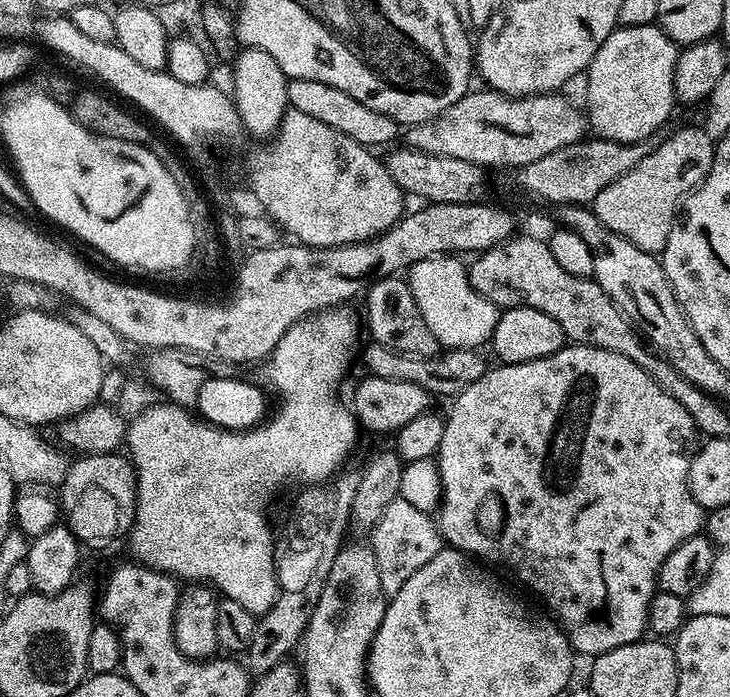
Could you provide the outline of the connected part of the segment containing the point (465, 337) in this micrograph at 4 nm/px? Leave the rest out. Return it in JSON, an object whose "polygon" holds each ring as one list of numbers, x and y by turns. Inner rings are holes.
{"polygon":[[434,255,413,264,407,269,406,279,408,288,414,296,414,302,426,326,430,328,430,334,438,338,438,342,445,349,450,348,475,348,479,349,480,344,487,345,492,339,492,331,496,325,498,315,497,305,492,304,485,296,482,296,472,289,468,282,465,261,455,255]]}

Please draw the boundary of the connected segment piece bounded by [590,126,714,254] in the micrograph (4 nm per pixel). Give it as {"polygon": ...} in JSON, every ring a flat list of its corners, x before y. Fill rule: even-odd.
{"polygon":[[701,127,665,137,652,154,598,193,590,204,591,211,595,212,607,231,638,246,638,250,663,253,686,197,707,178,713,155,714,141]]}

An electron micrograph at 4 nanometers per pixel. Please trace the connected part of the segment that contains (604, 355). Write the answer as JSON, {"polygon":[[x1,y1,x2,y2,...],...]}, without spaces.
{"polygon":[[572,344,559,348,554,354,550,354,546,358,538,358,531,360,525,364,506,364,501,363,500,368,489,367,482,378,478,378,478,382,474,382,470,386,466,386,466,390,462,390,451,401,452,409,446,412,444,429,442,430,442,442,440,449,436,451,434,457,434,467,438,473,438,488,442,493,442,503,439,505,440,522,438,518,438,531,442,537,443,543,449,549,455,549,458,553,467,554,469,557,477,558,481,556,484,560,489,560,492,564,505,564,538,599,544,600,544,604,560,619,559,627,562,629,564,636,573,653,588,656,587,658,595,658,614,650,618,646,626,646,633,644,635,640,645,639,646,632,644,627,649,627,649,613,652,610,652,602,658,595,658,573,660,567,670,553,675,550,682,542,686,542,691,536,701,535,706,528,706,509,704,509,694,498,694,494,688,485,688,471,692,465,692,455,697,447,698,429,694,418,690,418,690,414,686,410,686,406,682,406,682,402,678,402,670,394,666,394,666,390,659,384,656,379,646,370,638,367,633,360,626,358,617,352,611,352,605,348,591,348,588,344]]}

